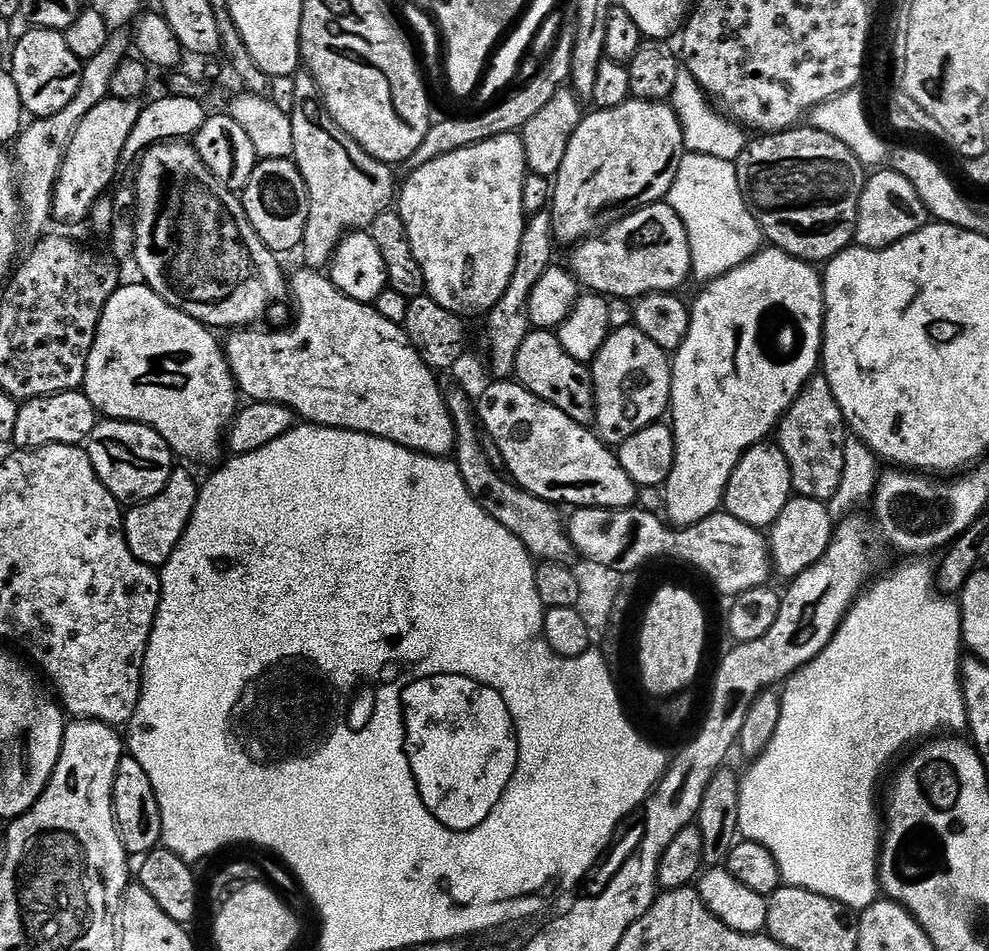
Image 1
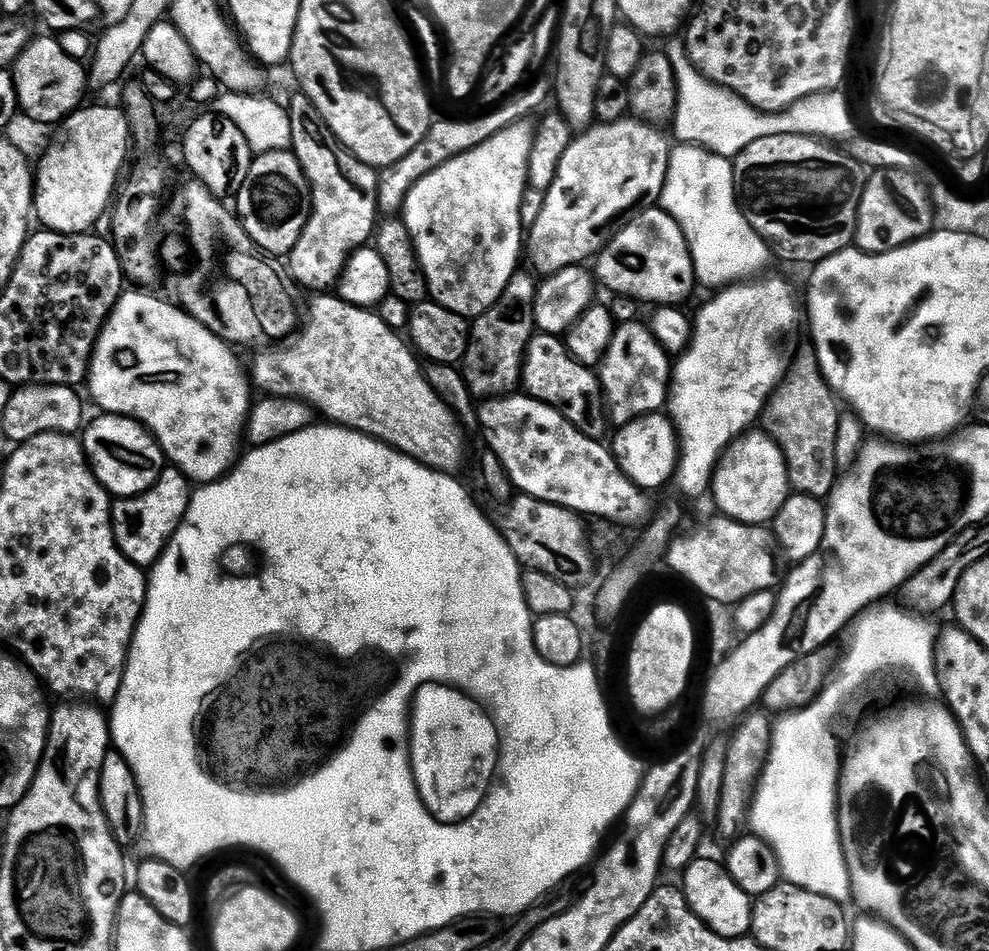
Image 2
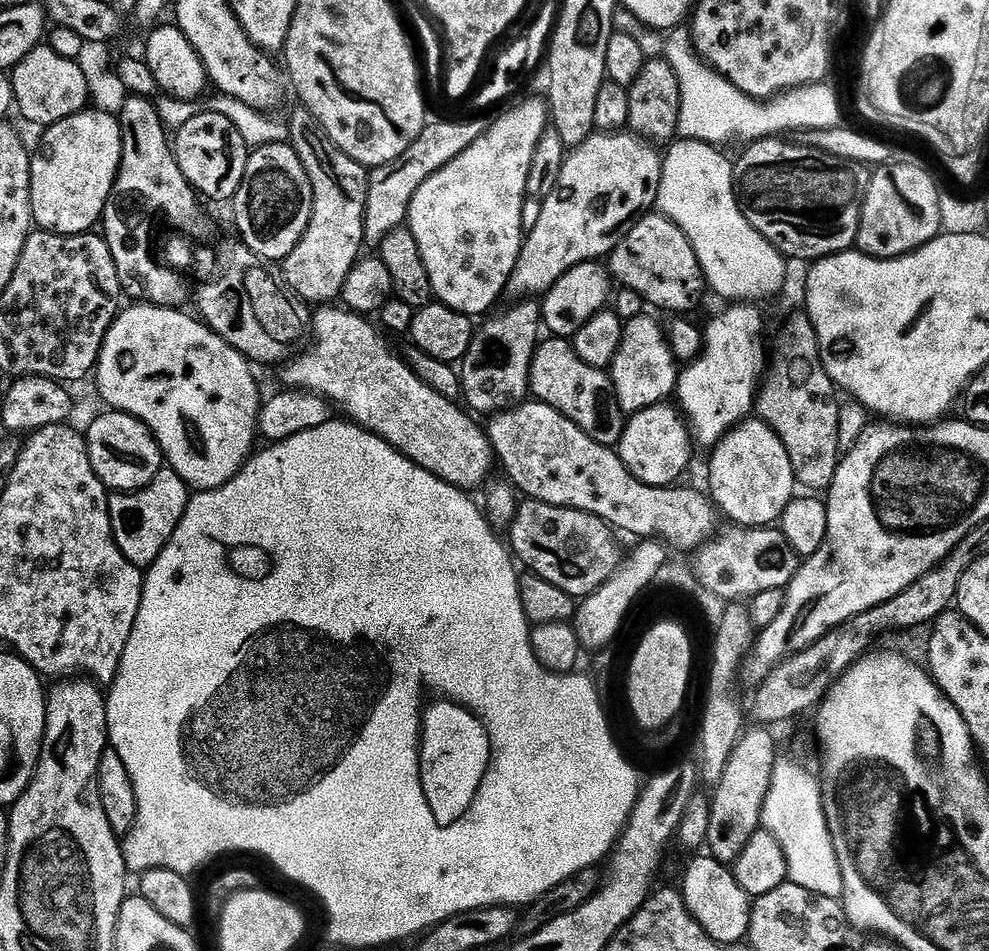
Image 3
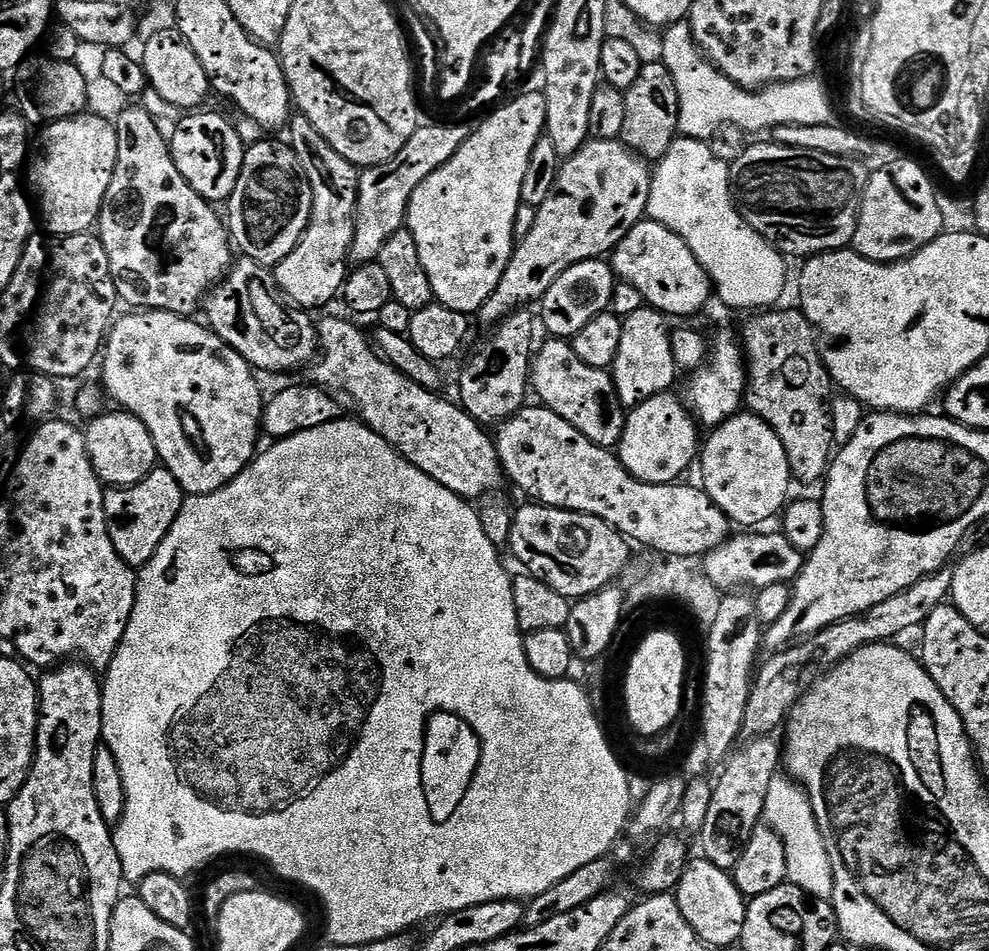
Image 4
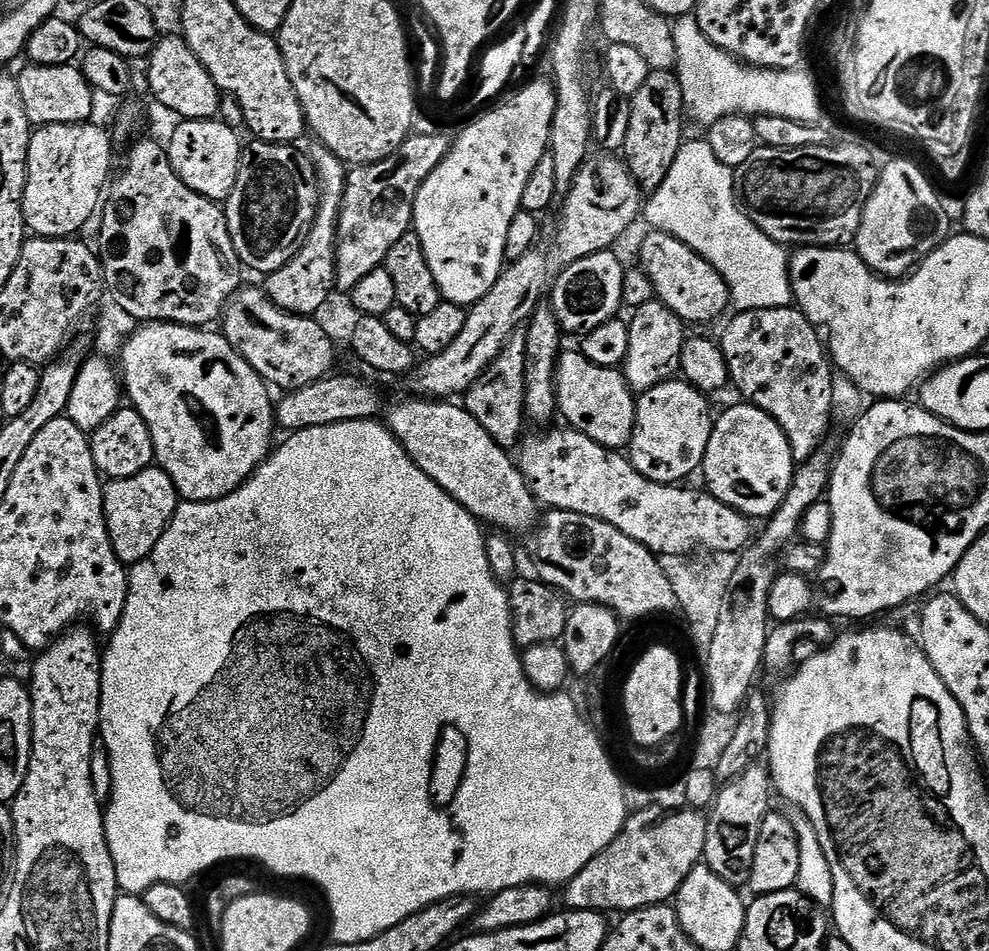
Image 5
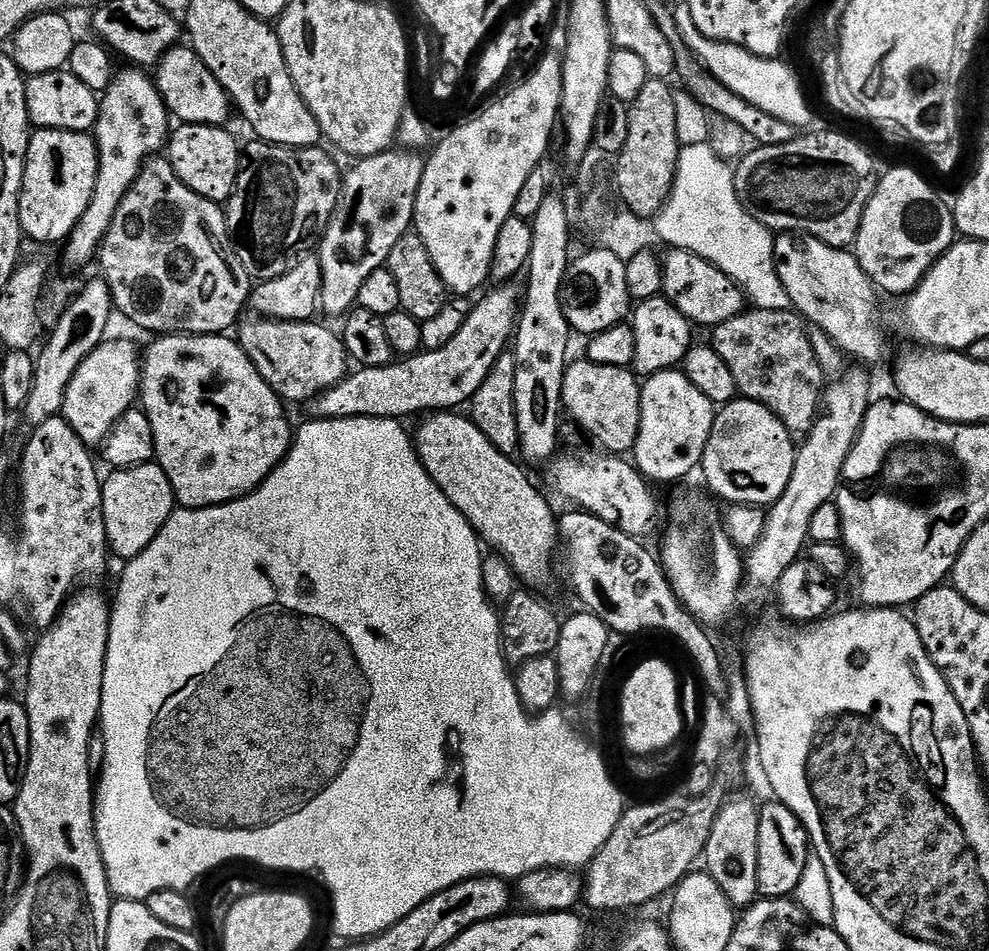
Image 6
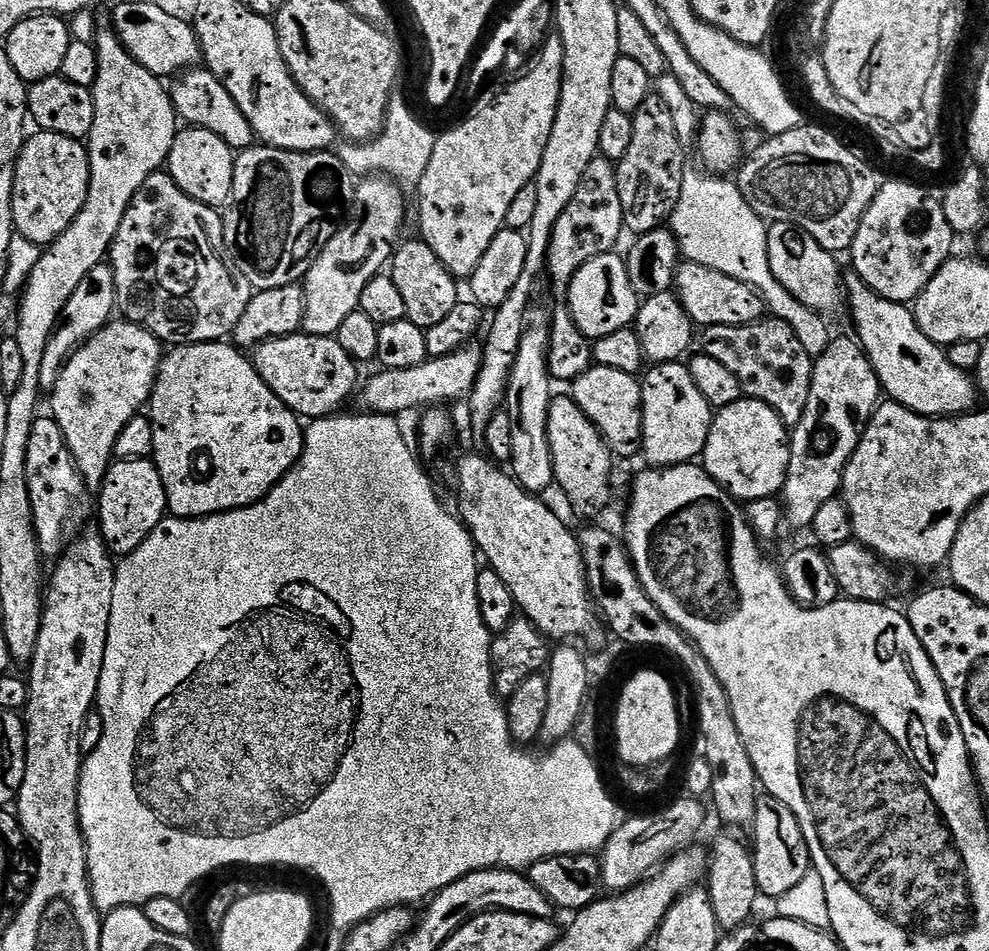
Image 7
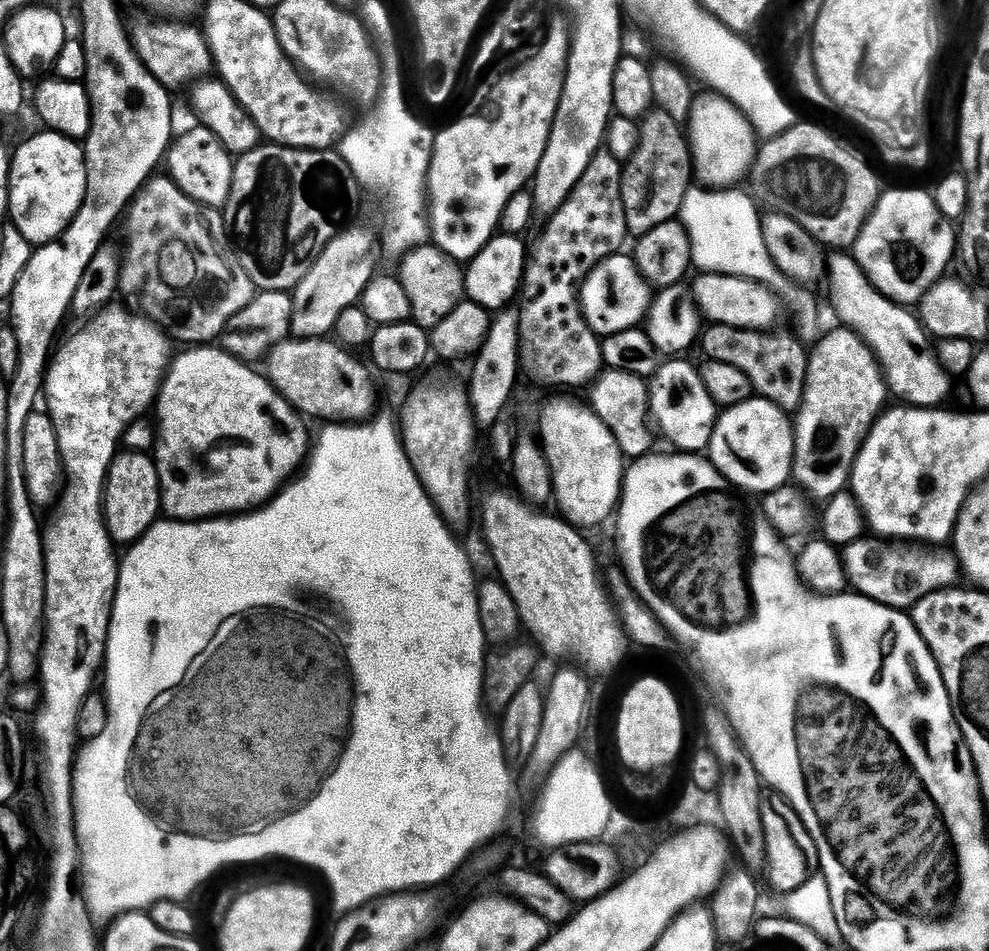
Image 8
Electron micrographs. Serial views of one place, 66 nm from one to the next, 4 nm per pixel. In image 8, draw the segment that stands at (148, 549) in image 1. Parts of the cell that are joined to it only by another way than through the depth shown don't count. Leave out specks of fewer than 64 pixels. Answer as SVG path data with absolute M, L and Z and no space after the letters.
M121 451L112 459L112 464L108 467L108 478L104 482L104 525L108 528L108 535L117 545L131 546L141 540L161 516L160 479L155 459L147 452Z

